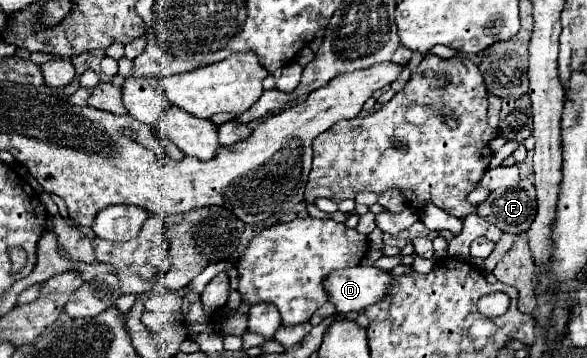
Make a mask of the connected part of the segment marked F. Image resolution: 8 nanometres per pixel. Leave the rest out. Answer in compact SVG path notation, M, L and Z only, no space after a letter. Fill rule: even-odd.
M520 180L516 188L500 188L494 190L486 202L478 206L478 216L488 220L490 224L498 226L502 232L522 234L530 228L534 216L536 216L536 190L530 180Z

